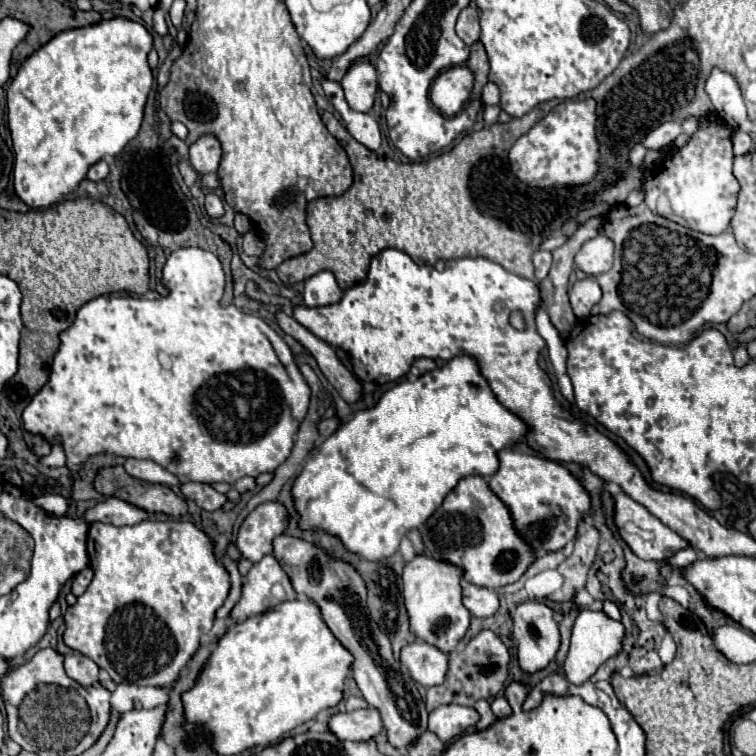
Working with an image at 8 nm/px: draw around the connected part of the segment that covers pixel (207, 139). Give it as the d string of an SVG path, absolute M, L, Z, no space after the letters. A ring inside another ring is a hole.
M203 134L197 142L191 144L189 160L197 174L217 172L221 162L221 142L211 134Z

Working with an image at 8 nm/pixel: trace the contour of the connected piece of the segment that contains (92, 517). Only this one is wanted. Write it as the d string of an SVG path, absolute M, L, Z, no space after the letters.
M107 498L103 502L99 502L95 508L85 512L85 520L87 522L111 522L111 524L139 524L143 520L149 520L151 514L145 512L143 508L137 508L125 500L119 498Z

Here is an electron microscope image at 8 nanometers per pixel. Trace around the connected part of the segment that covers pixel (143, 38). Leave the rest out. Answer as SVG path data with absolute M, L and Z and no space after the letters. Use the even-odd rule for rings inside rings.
M117 16L111 20L101 20L97 24L89 24L89 26L81 26L81 28L71 28L65 32L59 32L57 36L53 36L43 48L39 48L35 54L31 54L23 66L19 68L17 76L13 78L9 90L7 90L7 108L9 108L9 128L11 128L11 136L13 136L13 150L15 150L15 192L19 194L19 198L23 202L27 202L31 208L47 208L53 202L57 202L63 194L73 192L77 188L77 184L85 178L87 168L95 162L99 162L105 156L117 156L129 140L133 140L139 132L141 120L143 120L143 110L145 110L145 102L147 96L151 92L153 86L153 72L149 68L147 56L153 50L153 34L139 22L133 22L125 16Z

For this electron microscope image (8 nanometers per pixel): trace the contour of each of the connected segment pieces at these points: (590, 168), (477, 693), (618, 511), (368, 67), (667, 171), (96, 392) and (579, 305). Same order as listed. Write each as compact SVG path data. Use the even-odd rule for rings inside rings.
M593 98L565 100L557 104L511 146L509 166L513 174L531 188L579 188L591 184L601 168L595 124L597 102Z
M483 630L479 632L475 638L471 638L471 642L463 648L463 650L457 650L453 656L451 656L451 672L447 674L447 680L439 686L433 686L427 690L427 696L425 696L425 706L427 706L427 712L433 712L437 706L443 706L443 704L459 704L459 706L473 706L479 698L493 698L497 696L503 686L505 686L505 680L507 680L507 666L509 666L509 652L505 648L505 644L499 640L499 636L495 636L491 630Z
M617 494L615 496L615 524L619 526L619 534L621 538L631 546L631 550L643 558L643 560L655 560L661 562L669 556L673 556L675 552L687 548L687 540L683 540L677 532L673 532L669 526L665 526L659 518L655 518L645 506L641 506L639 502L635 502L633 498L629 498L627 494Z
M369 60L351 64L341 80L347 104L357 112L369 112L377 94L377 70Z
M701 120L697 132L673 156L645 170L645 204L651 212L685 228L719 234L729 228L735 212L739 182L733 176L733 128L719 120Z
M179 248L167 258L162 272L163 275L168 275L168 283L171 283L170 292L165 297L153 290L149 290L141 296L103 295L89 300L77 312L75 322L65 332L61 332L61 346L53 358L49 382L41 388L41 392L29 402L29 406L23 412L25 428L33 434L43 434L51 444L57 438L61 438L65 454L67 454L67 468L69 470L79 470L81 464L91 454L111 452L111 454L117 454L123 458L153 460L159 466L163 466L165 470L169 470L171 474L175 474L181 484L187 484L187 482L205 482L205 484L229 482L229 484L235 484L243 476L259 476L263 472L273 472L279 464L283 464L289 458L291 448L293 448L293 434L297 432L301 420L307 414L309 394L311 394L307 382L303 380L295 362L293 362L293 374L281 364L269 338L261 332L257 316L243 314L233 304L227 308L221 306L220 300L224 293L226 280L221 262L215 254L201 250L201 248ZM173 454L179 456L179 464L175 464L175 466L171 462Z
M587 276L573 284L569 292L569 300L571 300L575 316L587 318L591 314L591 308L601 300L601 288L591 276Z

